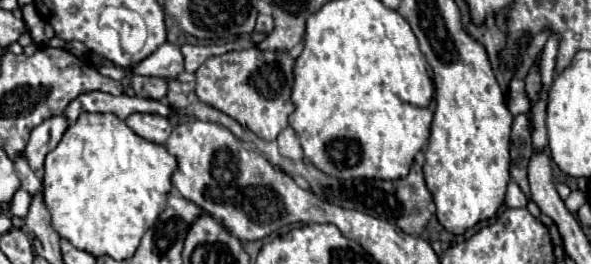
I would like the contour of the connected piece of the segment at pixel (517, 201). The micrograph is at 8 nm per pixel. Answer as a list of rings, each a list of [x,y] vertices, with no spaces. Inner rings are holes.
[[[509,183],[509,189],[507,189],[507,199],[505,199],[505,205],[507,207],[525,207],[527,205],[527,197],[525,193],[519,189],[517,183]]]

